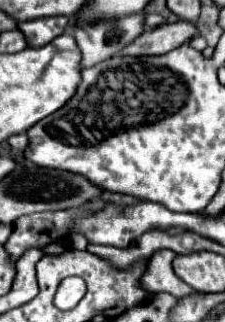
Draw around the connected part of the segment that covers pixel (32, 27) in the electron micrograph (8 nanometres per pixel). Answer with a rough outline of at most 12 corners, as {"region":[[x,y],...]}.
{"region":[[69,18],[19,22],[29,48],[41,48],[67,30]]}

